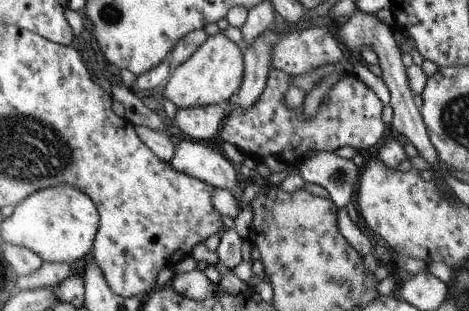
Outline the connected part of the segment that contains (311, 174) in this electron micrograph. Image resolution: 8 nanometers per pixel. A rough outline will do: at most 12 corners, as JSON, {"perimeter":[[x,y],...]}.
{"perimeter":[[311,150],[297,169],[338,209],[358,189],[360,170],[334,152]]}

